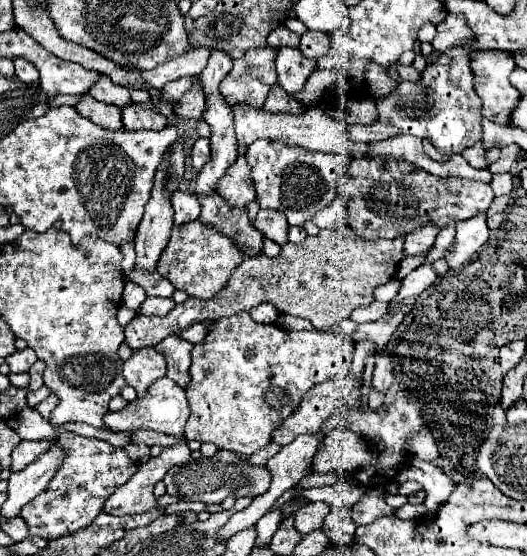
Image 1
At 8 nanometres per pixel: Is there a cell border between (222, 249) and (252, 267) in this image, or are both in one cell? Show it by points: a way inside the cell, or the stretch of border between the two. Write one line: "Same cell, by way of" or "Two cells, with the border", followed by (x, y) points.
Two cells, with the border (219, 294), (221, 290), (225, 289), (225, 286), (228, 286), (235, 270), (238, 270), (239, 266), (250, 257)

